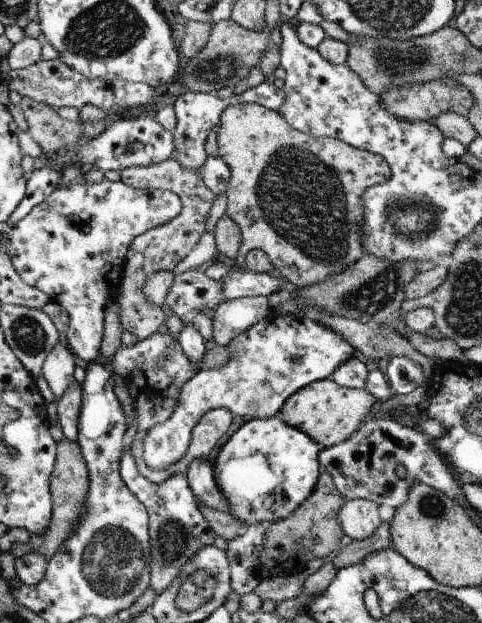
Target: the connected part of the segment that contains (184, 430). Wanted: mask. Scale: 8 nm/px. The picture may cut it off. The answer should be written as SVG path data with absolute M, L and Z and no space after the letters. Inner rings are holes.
M272 311L263 319L251 323L244 334L227 345L230 360L212 370L202 369L184 382L178 404L166 422L154 426L144 441L145 462L152 470L168 469L182 461L194 426L209 410L227 408L236 416L266 419L279 415L285 403L305 386L332 376L338 366L348 362L356 351L336 330L314 322L306 316L284 318Z

